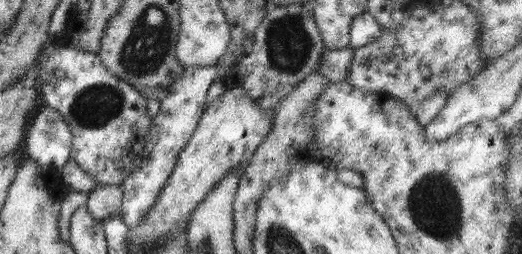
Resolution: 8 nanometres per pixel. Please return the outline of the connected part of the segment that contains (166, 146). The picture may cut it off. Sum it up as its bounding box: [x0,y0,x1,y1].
[117,64,220,230]

